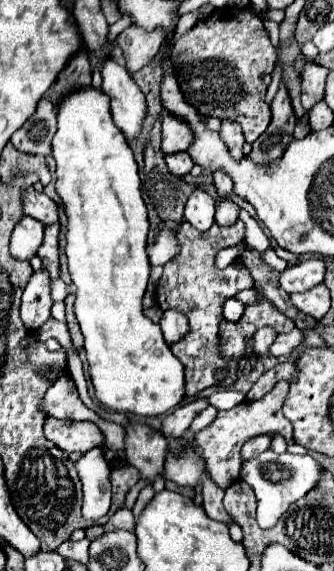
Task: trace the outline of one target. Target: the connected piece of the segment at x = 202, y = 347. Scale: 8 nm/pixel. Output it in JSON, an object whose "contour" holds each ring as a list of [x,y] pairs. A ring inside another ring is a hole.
{"contour":[[[236,221],[232,227],[218,227],[214,223],[206,233],[200,233],[198,229],[192,229],[192,225],[182,223],[176,235],[180,241],[180,255],[164,265],[164,273],[156,289],[156,303],[162,310],[178,309],[190,321],[190,333],[180,343],[172,345],[172,353],[186,369],[186,395],[198,395],[200,391],[214,385],[230,387],[238,379],[238,363],[222,359],[218,327],[224,319],[224,301],[244,289],[252,289],[254,281],[244,263],[234,261],[226,269],[216,269],[214,257],[220,249],[240,245],[244,241],[244,231],[246,225],[242,221]]]}

